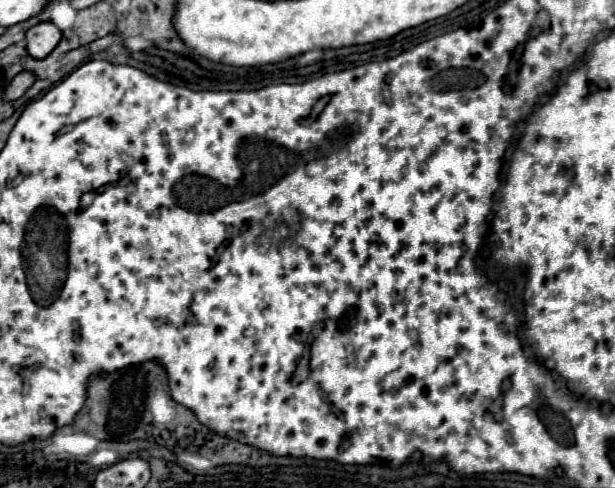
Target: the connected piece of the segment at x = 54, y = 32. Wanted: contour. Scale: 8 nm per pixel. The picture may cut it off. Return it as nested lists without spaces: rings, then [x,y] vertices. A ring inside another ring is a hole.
[[[40,22],[26,32],[26,50],[32,58],[46,58],[62,40],[62,32],[52,22]]]

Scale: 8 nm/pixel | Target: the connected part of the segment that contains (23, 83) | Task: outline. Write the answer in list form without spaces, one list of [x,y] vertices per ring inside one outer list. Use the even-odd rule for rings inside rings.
[[[30,72],[18,74],[18,76],[10,82],[10,86],[6,88],[4,98],[6,98],[6,100],[18,100],[18,98],[32,86],[32,82],[34,82],[34,74],[30,74]]]

